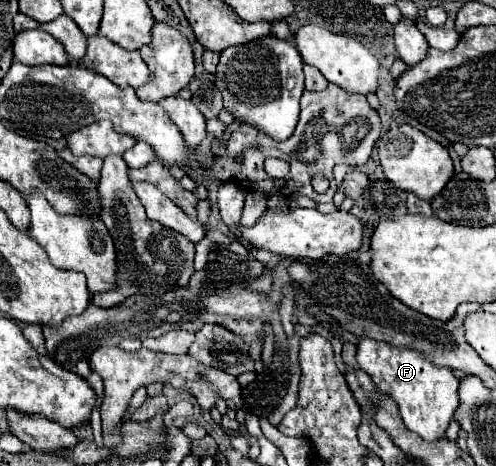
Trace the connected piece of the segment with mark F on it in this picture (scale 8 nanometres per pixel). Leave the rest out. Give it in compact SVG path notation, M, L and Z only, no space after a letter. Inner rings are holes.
M361 337L357 343L357 363L365 373L371 375L379 391L393 397L409 431L415 431L427 441L435 441L445 435L445 429L459 407L459 379L449 367L437 367L427 359L425 353L409 347L395 347L393 353L379 351L379 341L365 337Z

